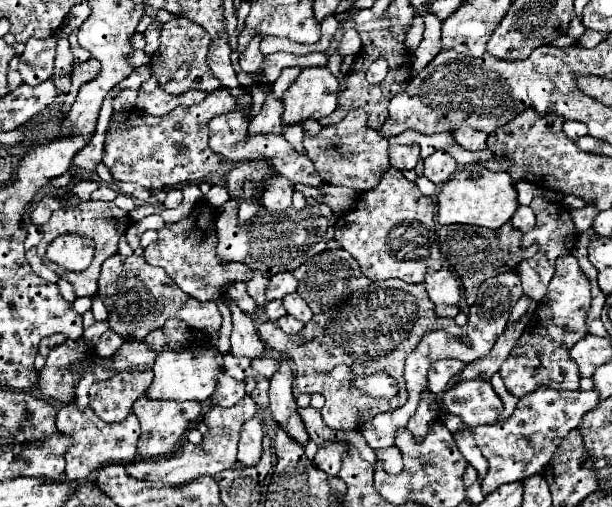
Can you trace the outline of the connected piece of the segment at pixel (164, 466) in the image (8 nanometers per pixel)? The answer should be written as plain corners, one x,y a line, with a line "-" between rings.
250,395
240,399
234,407
210,407
204,413
204,423
208,425
208,433
204,435
200,445
192,445
190,441
184,441
178,449
174,449
170,455
162,455
158,459
140,459
136,457
134,461
126,463
126,473
136,477
136,479
146,479
146,481
160,481
166,485
174,483
184,483
192,481
202,475
216,475
236,463
236,445
240,439
240,427
246,419
254,417
256,413
256,403

